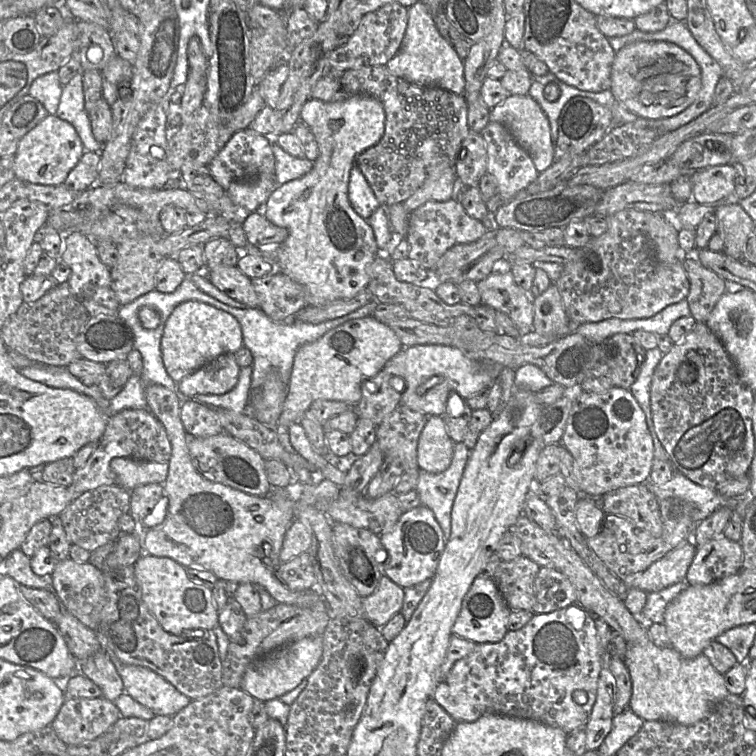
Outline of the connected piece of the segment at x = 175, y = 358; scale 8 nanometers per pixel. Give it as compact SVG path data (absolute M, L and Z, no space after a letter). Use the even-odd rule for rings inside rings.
M198 301L179 304L168 317L161 338L165 369L176 382L224 353L236 353L243 346L242 330L231 314Z

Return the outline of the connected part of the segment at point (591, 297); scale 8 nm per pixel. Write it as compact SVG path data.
M626 209L608 216L607 231L577 249L575 257L564 264L561 276L555 284L562 297L564 309L571 323L581 325L610 318L650 318L665 307L686 300L690 283L683 267L683 259L674 263L661 263L656 259L648 225L653 212Z

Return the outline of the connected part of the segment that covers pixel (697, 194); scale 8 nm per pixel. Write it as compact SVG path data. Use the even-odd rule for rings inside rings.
M733 164L712 166L692 172L692 200L701 205L716 205L734 193L736 174Z

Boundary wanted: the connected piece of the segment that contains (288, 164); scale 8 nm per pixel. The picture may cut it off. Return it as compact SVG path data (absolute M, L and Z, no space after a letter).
M277 135L270 136L275 157L275 179L278 185L298 179L307 174L314 165L308 158L297 158L285 152L275 141Z

